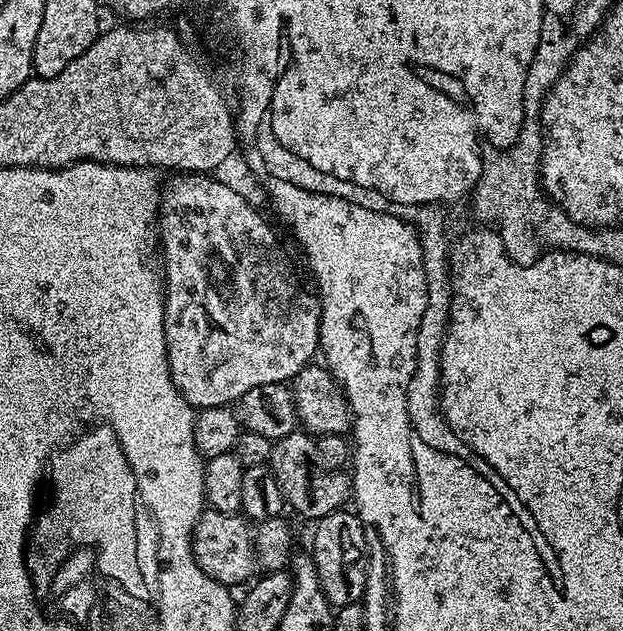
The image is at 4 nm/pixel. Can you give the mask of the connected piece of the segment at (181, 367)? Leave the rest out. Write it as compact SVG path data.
M176 174L173 180L163 185L160 197L160 215L158 217L158 252L164 255L162 260L162 283L164 285L164 326L165 350L168 355L170 374L174 386L186 398L193 408L223 408L238 402L246 390L254 390L254 386L282 384L291 381L307 364L313 363L320 346L320 302L311 291L307 292L292 277L292 264L276 237L276 232L264 221L264 216L239 192L220 180L212 180L208 174Z

